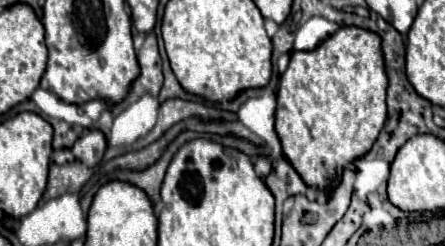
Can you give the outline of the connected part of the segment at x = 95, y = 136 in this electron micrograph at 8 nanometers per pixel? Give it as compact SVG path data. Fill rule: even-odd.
M86 131L70 151L82 165L96 167L106 151L106 137L100 131Z

